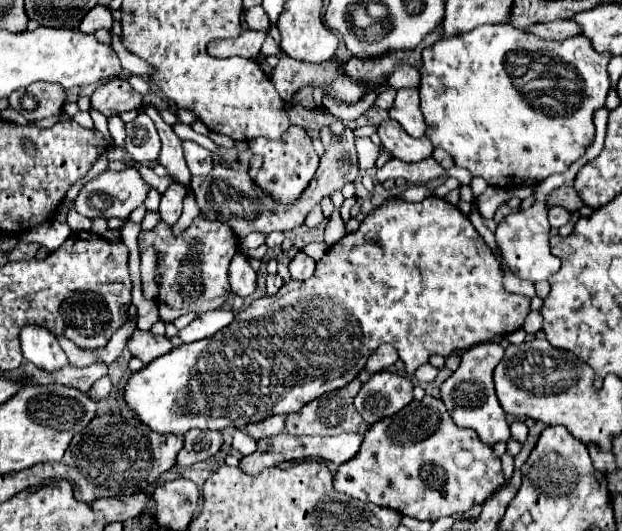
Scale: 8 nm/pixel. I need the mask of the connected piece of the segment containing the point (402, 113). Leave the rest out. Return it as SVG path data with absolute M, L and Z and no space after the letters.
M399 89L393 107L389 109L389 117L403 125L403 129L411 137L423 137L425 121L419 109L419 91L417 89Z

